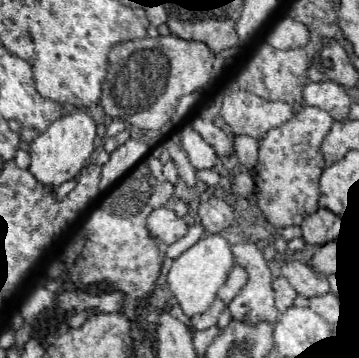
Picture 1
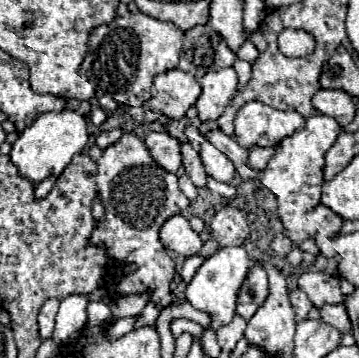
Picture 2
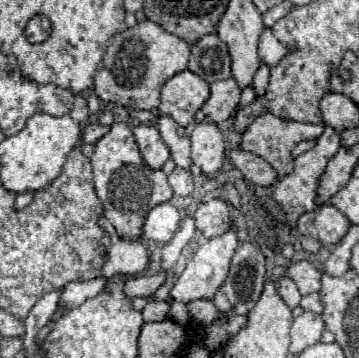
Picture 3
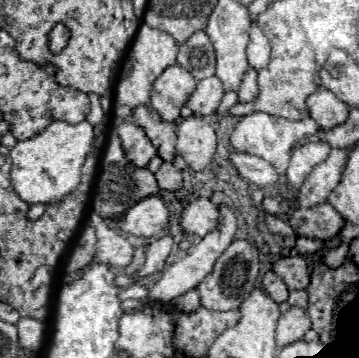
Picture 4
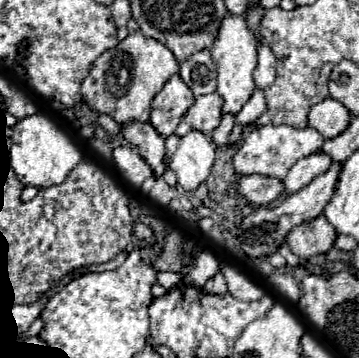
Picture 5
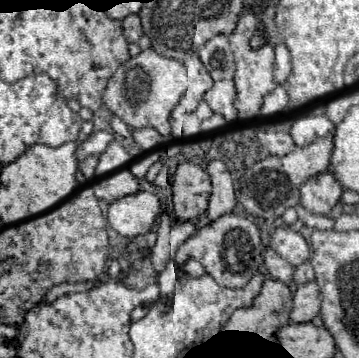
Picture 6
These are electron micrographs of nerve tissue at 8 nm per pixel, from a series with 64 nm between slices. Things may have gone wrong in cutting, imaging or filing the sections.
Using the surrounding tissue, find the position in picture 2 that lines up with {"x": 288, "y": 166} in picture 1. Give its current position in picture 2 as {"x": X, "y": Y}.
{"x": 293, "y": 170}

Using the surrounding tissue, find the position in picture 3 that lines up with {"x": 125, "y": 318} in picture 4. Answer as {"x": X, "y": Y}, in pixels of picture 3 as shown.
{"x": 144, "y": 323}

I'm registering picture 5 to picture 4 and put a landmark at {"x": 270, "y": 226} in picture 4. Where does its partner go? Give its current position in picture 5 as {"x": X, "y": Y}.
{"x": 258, "y": 245}

